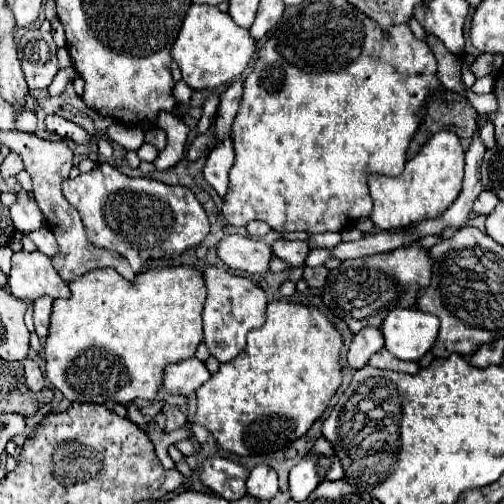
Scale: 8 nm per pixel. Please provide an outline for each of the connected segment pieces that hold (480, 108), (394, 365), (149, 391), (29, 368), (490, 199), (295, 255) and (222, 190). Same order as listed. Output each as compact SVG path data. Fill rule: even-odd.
M485 94L485 96L473 96L471 98L471 104L473 108L479 112L479 116L491 116L491 112L495 112L497 108L497 100L495 100L495 94Z
M381 348L379 352L375 352L369 360L371 366L381 368L381 370L393 370L393 372L405 372L405 374L415 374L419 372L419 364L417 362L403 362L397 360L395 356L391 356L385 348Z
M173 266L173 268L161 268L161 270L147 270L143 274L137 274L135 282L127 282L113 268L101 268L101 270L95 270L95 272L87 272L85 276L81 276L73 284L69 284L69 288L71 288L71 298L53 302L49 336L47 336L45 348L43 348L43 358L47 362L45 376L69 402L79 402L79 404L115 404L117 402L117 404L127 406L135 398L153 400L157 390L163 384L165 368L169 364L175 364L175 362L181 362L181 360L195 356L195 350L197 350L199 342L203 340L203 326L201 326L203 320L201 318L203 318L203 304L205 304L205 282L203 282L203 274L195 268Z
M25 360L23 364L25 364L25 384L27 384L27 388L31 388L33 392L43 390L43 386L45 386L45 376L41 374L37 362Z
M483 190L483 192L479 194L479 198L475 200L475 204L473 204L473 212L475 212L475 214L487 216L497 204L499 204L499 198L497 198L493 192Z
M277 240L273 244L273 254L277 258L281 258L283 262L287 262L291 268L295 266L303 266L305 258L307 258L307 252L309 252L309 246L305 242L289 242L289 240Z
M227 138L223 144L219 144L211 150L211 154L207 156L205 168L203 168L205 180L215 188L215 192L221 198L225 198L227 188L229 188L227 174L229 174L231 166L233 166L233 146L231 146L231 140Z

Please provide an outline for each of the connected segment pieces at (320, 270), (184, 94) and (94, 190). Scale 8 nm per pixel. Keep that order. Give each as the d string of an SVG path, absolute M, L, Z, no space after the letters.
M305 266L303 268L303 278L311 288L323 288L325 280L327 280L327 274L329 274L329 270L325 266L317 266L317 268Z
M181 80L181 82L177 82L175 88L173 88L173 98L175 98L179 104L187 104L189 98L191 98L191 92L193 92L193 90Z
M107 162L73 180L67 178L63 182L63 196L79 212L87 240L97 248L119 252L129 260L135 274L149 260L179 258L209 234L207 214L189 188L167 186L151 178L129 178Z

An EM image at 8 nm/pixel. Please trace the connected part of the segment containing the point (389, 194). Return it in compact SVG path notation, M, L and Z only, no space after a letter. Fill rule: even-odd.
M451 130L437 132L427 140L425 146L405 164L403 174L385 176L371 174L369 176L369 192L373 198L371 222L379 230L401 230L417 224L419 220L431 220L431 216L439 216L445 212L459 196L463 184L463 146L459 136Z

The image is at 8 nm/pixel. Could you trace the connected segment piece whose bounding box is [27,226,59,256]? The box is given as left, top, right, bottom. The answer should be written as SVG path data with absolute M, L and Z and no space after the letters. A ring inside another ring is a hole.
M43 226L43 228L39 228L39 230L35 230L35 232L29 232L27 234L33 242L35 242L35 246L37 246L37 250L39 252L43 252L43 254L47 254L47 256L53 256L53 254L57 254L57 242L55 242L55 236Z

